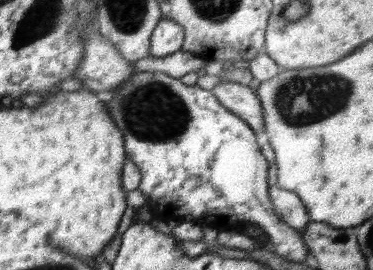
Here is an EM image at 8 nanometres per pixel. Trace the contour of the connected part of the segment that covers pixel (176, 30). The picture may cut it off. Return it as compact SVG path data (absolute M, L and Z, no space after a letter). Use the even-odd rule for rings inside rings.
M162 17L150 37L150 56L166 57L181 50L184 29L175 20Z

